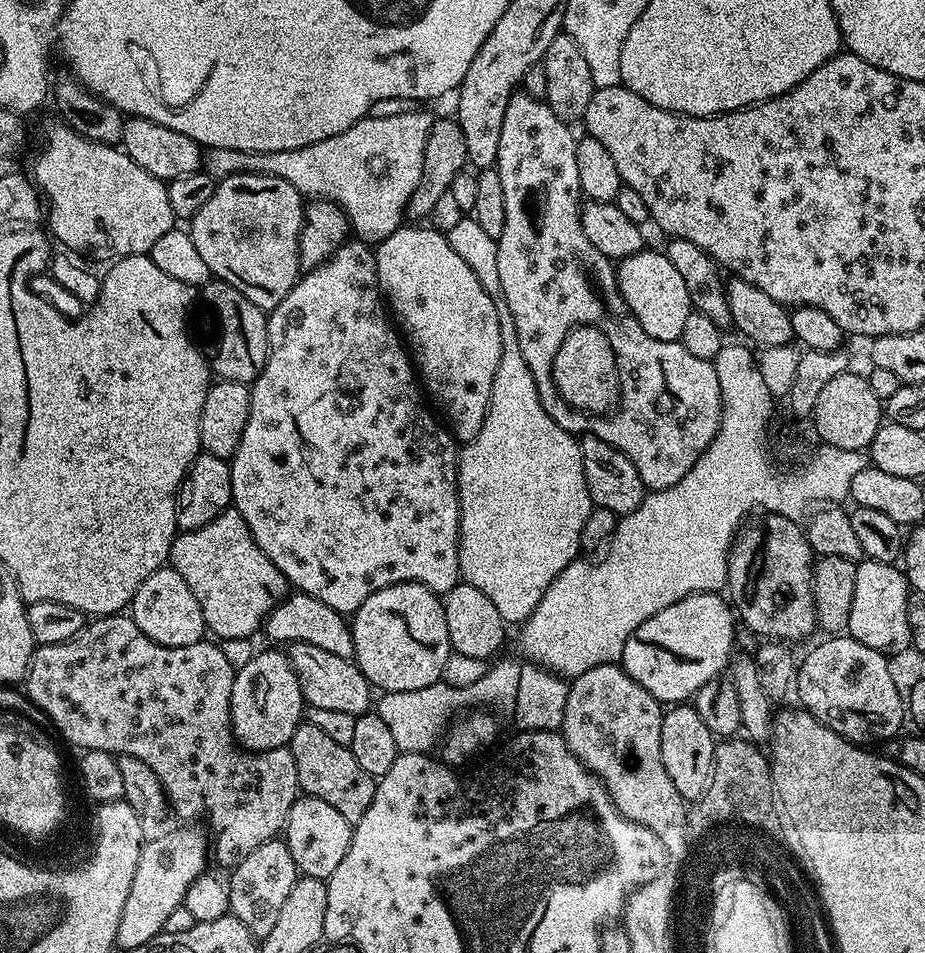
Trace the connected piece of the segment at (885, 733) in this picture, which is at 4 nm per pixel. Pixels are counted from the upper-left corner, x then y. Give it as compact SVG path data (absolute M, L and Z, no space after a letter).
M829 635L805 654L804 661L799 661L799 707L853 742L859 741L859 736L888 740L898 735L904 720L906 724L906 700L892 677L888 660L885 653L862 646L850 635Z

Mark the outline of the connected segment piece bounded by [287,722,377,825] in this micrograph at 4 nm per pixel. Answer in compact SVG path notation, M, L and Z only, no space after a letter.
M301 722L298 730L294 730L294 738L287 748L294 754L301 793L322 798L322 802L330 802L330 806L334 806L334 810L338 810L338 814L342 814L342 818L346 818L346 822L352 825L360 821L366 810L370 810L370 802L374 802L377 777L366 774L366 770L358 766L347 744L334 742L334 738L318 730L318 726Z

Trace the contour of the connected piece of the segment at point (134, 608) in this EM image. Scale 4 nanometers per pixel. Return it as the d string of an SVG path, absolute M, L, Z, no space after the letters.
M170 566L158 569L142 586L138 586L138 594L134 594L130 605L132 621L154 642L167 648L178 646L194 646L205 639L206 629L202 618L202 606L198 606L198 598L186 586L182 574L178 574Z

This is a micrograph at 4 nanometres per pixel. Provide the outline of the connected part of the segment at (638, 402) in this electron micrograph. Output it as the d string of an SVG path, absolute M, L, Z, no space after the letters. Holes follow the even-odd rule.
M514 94L506 106L506 118L502 118L502 138L498 138L498 154L494 165L502 178L502 191L506 197L506 226L502 226L502 234L496 242L498 246L498 282L502 282L502 296L506 298L506 306L510 306L510 314L514 314L514 330L518 334L518 347L522 350L522 358L526 358L526 366L530 366L530 374L534 374L534 386L538 388L538 394L542 400L542 410L546 410L546 414L550 414L550 418L554 418L554 422L558 422L558 426L562 426L562 430L566 430L571 436L579 438L585 435L587 429L591 435L602 438L602 442L614 446L622 454L626 454L626 458L630 458L630 462L634 462L645 489L657 492L666 486L674 486L674 482L679 482L681 478L686 478L686 474L692 469L694 462L698 462L698 458L706 450L706 446L710 446L714 434L718 434L718 426L722 418L722 390L718 390L718 374L714 370L712 361L694 358L694 354L690 354L690 350L686 350L686 346L682 346L679 340L662 342L658 338L650 338L650 334L646 334L646 330L642 330L638 318L632 316L626 302L620 297L620 292L616 288L616 264L609 260L606 254L602 254L602 250L597 250L590 243L590 238L586 238L586 230L580 221L582 193L578 182L578 154L576 153L578 136L568 128L571 127L565 121L560 120L558 114L554 114L554 110L547 102L536 100L533 96ZM577 325L596 327L604 332L616 355L617 378L620 383L619 401L618 407L607 414L585 415L574 405L568 404L567 401L561 399L556 388L555 378L552 377L552 367L559 346L568 332Z

